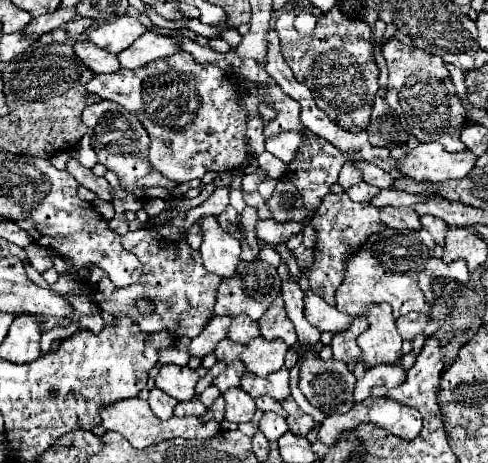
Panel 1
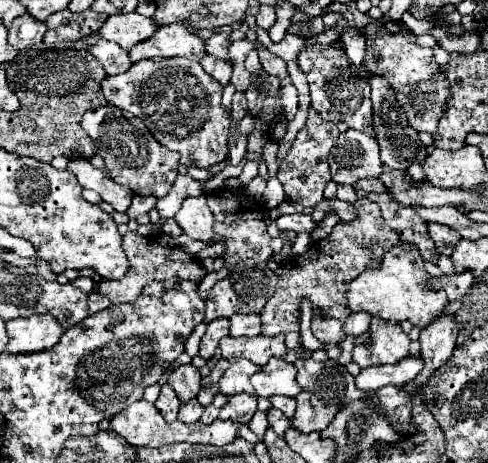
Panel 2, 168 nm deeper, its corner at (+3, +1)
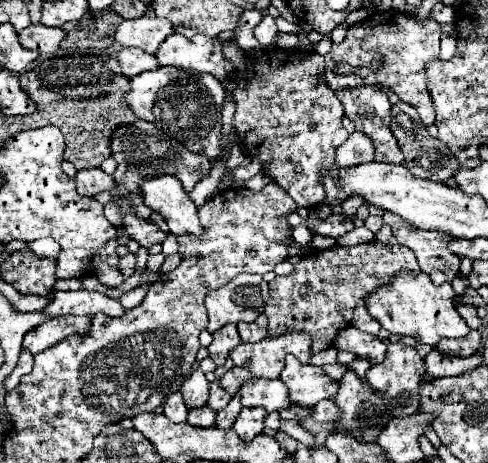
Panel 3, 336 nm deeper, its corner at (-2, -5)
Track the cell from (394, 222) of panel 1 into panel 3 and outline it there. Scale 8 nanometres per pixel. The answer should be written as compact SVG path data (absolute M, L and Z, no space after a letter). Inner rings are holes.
M384 212L382 218L392 228L397 242L416 254L422 272L426 272L436 284L452 282L452 278L458 274L460 260L450 250L446 250L446 244L452 238L448 232L416 230L414 226L394 216L392 212Z

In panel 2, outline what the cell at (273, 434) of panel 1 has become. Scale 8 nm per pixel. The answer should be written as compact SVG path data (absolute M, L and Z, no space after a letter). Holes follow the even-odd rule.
M271 408L267 412L267 418L269 418L269 426L275 430L275 434L285 434L285 430L289 430L289 418L281 410Z

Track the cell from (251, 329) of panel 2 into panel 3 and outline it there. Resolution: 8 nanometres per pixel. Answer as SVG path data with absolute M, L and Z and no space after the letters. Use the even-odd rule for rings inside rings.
M260 314L254 322L240 322L238 324L238 332L240 332L240 338L242 342L260 342L268 336L266 332L266 326L268 326L268 320L264 314Z

